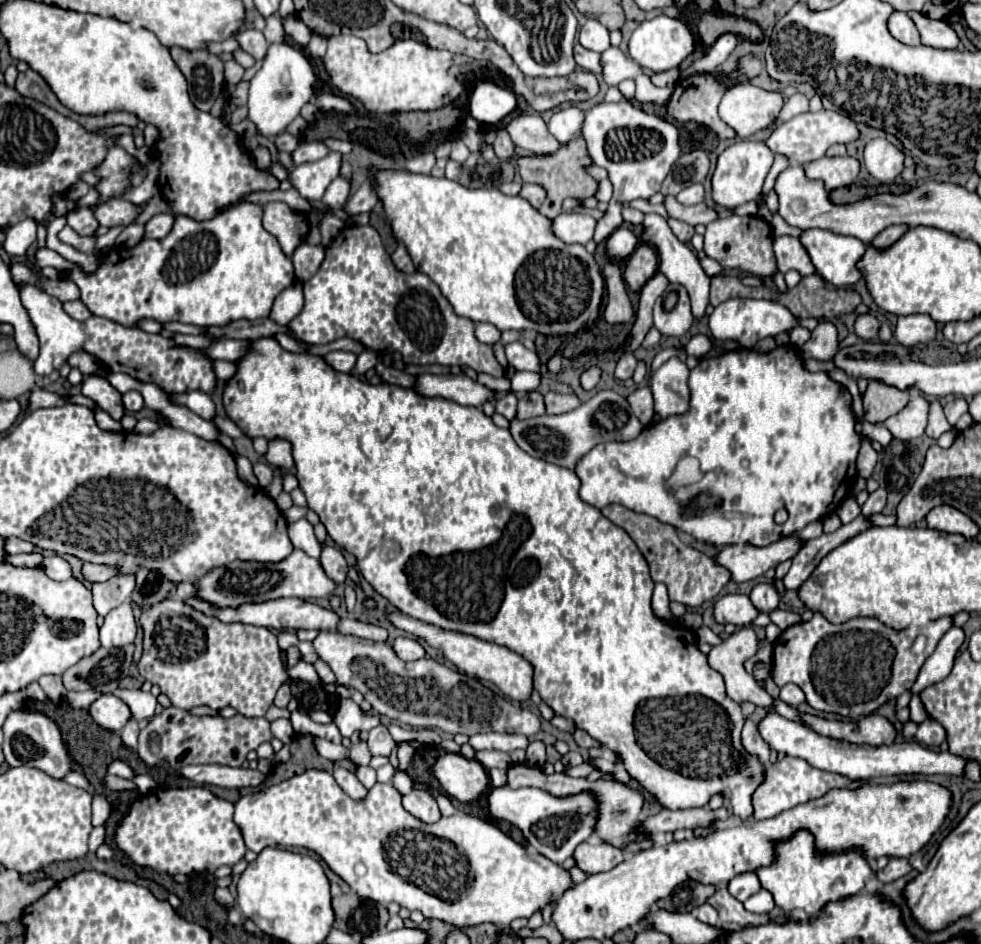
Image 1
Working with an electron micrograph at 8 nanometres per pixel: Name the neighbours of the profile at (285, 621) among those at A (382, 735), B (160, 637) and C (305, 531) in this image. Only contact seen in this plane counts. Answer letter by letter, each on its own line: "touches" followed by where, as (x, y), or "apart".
A: apart
B: touches (230, 622)
C: apart

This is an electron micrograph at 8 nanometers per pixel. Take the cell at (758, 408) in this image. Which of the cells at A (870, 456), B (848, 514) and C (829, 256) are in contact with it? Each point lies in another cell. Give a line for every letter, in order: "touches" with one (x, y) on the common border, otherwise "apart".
A: touches (857, 456)
B: touches (843, 502)
C: apart

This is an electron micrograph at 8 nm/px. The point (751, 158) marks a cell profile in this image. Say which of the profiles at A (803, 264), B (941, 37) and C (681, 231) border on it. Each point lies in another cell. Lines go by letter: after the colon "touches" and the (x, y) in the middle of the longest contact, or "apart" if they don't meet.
A: apart
B: apart
C: apart

